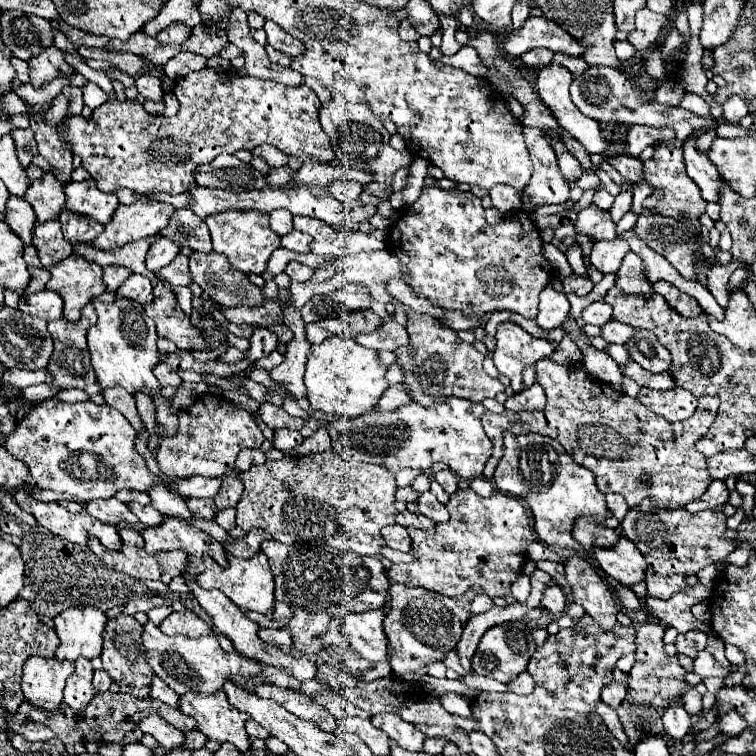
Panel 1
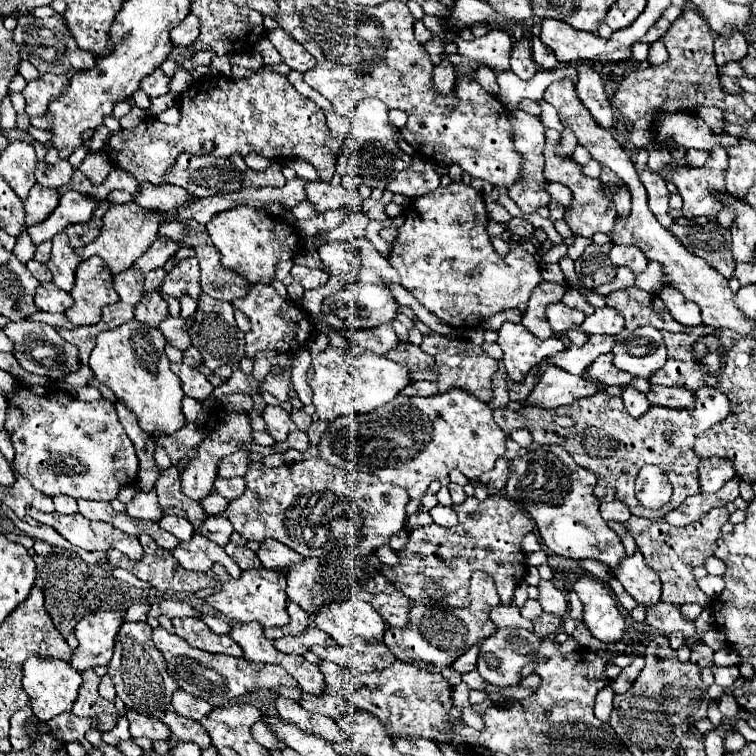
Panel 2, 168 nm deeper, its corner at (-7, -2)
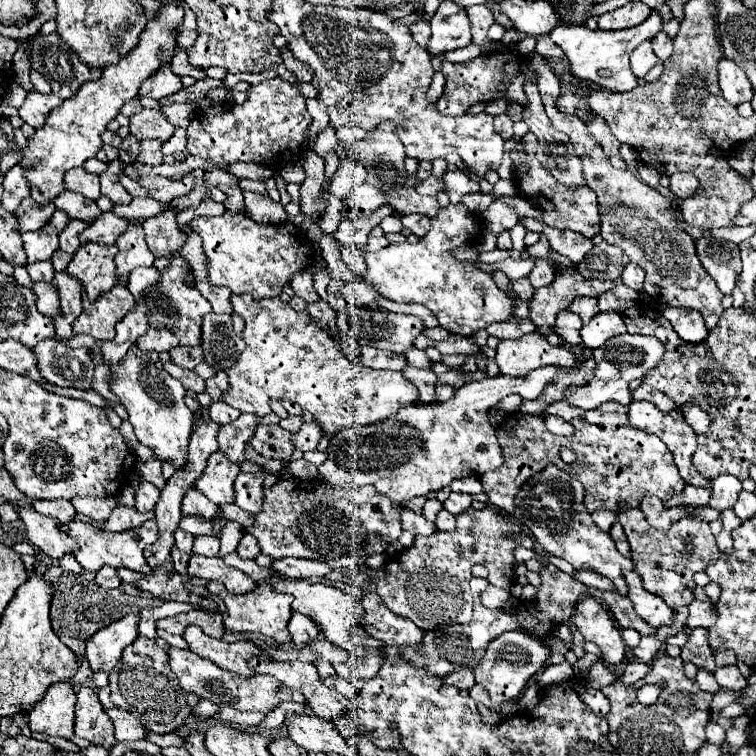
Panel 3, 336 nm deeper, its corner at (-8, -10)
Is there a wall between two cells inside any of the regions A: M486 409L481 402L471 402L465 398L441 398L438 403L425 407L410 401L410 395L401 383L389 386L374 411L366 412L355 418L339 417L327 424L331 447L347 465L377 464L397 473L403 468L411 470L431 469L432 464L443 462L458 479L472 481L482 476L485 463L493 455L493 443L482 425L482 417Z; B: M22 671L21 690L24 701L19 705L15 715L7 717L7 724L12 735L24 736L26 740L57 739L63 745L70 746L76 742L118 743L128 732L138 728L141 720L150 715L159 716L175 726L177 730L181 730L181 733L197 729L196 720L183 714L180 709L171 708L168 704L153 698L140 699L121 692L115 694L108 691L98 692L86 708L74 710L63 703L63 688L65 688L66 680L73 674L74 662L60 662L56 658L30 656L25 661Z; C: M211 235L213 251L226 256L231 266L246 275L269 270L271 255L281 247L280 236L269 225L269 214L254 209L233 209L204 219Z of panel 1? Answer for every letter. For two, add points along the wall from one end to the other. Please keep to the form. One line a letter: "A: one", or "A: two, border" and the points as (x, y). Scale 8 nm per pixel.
A: two, border (410, 401), (392, 410), (374, 411)
B: two, border (24, 701), (26, 700), (47, 711), (54, 709), (62, 703)
C: one

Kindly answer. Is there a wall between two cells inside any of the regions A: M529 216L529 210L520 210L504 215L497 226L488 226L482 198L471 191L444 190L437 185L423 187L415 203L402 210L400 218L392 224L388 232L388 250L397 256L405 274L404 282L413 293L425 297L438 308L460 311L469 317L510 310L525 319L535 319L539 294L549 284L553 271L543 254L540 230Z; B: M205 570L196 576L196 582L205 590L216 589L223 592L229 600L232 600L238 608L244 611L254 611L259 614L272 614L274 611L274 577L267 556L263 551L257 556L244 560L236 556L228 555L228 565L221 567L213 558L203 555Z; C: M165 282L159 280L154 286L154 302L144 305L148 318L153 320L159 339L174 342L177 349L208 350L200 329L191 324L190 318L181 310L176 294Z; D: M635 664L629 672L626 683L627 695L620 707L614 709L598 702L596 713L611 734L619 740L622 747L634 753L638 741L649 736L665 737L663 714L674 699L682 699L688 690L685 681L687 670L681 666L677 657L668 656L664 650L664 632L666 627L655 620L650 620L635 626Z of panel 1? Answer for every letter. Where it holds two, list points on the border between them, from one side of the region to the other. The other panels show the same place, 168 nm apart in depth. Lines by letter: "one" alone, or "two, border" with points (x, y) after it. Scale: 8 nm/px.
A: one
B: one
C: one
D: two, border (616, 709), (616, 716), (631, 746), (630, 750)

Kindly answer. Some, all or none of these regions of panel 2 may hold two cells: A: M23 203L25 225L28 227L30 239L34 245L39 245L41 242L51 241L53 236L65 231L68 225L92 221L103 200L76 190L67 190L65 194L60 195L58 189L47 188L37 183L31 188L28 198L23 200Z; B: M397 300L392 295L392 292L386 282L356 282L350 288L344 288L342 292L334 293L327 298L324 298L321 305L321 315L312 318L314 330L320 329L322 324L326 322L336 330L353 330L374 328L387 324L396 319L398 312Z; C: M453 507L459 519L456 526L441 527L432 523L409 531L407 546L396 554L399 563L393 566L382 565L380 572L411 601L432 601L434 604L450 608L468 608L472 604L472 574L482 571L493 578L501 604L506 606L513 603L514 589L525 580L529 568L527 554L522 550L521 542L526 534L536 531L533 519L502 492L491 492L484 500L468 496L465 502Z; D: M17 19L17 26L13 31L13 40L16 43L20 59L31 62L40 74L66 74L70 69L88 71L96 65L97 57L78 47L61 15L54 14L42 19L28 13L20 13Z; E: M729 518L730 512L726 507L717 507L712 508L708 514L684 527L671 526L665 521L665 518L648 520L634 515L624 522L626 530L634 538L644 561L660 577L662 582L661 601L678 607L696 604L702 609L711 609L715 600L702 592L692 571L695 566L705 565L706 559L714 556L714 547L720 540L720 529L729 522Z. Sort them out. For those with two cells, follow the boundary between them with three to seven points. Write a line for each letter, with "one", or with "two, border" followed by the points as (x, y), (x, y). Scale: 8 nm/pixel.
A: two, border (61, 195), (57, 205), (43, 220), (28, 227)
B: one
C: one
D: one
E: one

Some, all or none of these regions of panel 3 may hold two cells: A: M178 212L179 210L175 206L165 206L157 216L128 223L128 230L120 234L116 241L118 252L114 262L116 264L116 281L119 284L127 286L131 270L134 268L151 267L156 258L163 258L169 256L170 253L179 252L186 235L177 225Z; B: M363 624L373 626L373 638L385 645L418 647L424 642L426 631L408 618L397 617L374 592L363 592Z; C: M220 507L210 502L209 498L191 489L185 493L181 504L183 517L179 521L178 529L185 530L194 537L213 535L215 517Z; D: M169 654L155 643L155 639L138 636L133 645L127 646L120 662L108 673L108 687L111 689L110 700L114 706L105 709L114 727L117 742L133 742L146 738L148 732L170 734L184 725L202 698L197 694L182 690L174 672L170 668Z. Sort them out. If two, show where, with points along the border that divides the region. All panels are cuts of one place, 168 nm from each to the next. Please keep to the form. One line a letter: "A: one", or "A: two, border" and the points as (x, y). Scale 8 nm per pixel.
A: two, border (140, 221), (146, 244), (156, 257)
B: one
C: two, border (183, 517), (195, 515), (203, 520), (213, 520)
D: two, border (114, 706), (125, 709), (148, 731)

